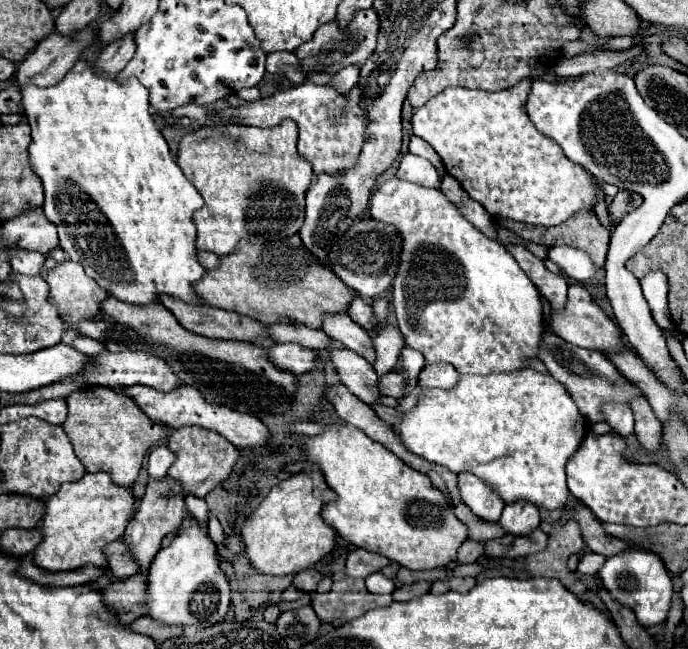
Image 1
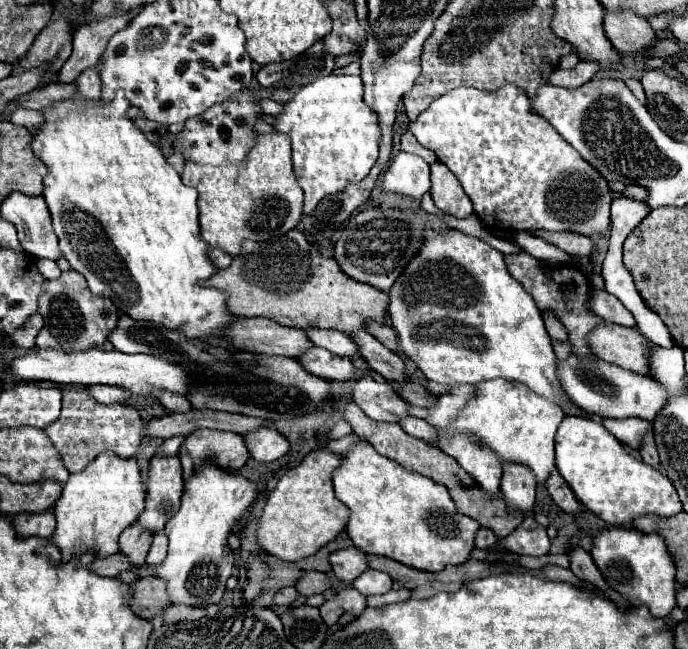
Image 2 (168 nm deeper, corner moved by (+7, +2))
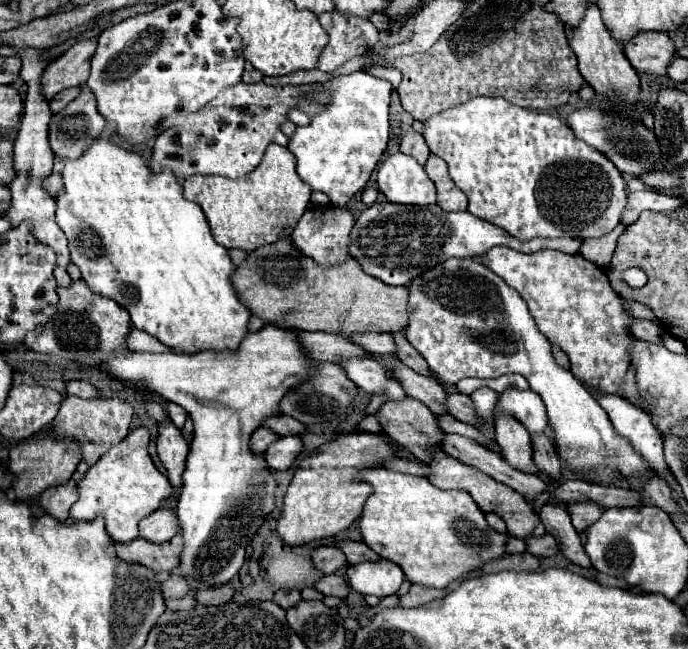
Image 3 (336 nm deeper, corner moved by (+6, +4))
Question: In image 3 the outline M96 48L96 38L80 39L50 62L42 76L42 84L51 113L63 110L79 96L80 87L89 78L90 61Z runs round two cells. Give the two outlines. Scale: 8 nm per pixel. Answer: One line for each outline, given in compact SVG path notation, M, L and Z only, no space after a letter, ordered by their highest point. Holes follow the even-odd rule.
M96 38L80 39L50 62L42 76L43 95L48 100L65 88L82 87L90 75L90 61L97 48Z
M80 87L65 88L61 92L58 92L55 97L48 100L51 113L56 114L60 110L63 110L63 108L67 107L69 103L79 96L80 92Z

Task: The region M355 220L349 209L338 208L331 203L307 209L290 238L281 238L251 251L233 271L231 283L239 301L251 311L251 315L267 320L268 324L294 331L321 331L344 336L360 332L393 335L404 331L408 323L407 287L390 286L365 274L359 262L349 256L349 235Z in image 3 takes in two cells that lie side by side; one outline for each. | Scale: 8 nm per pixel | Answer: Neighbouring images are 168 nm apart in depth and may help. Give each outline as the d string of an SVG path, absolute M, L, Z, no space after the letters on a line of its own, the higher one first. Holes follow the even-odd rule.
M331 203L326 206L314 206L305 211L297 227L293 230L290 240L305 256L315 260L317 264L339 265L350 257L348 254L349 235L356 223L355 220L354 214L346 207L338 208Z
M281 238L272 244L264 244L248 253L243 263L231 275L233 289L239 301L251 311L251 315L267 320L268 324L294 331L321 331L332 334L360 332L388 333L404 331L408 323L408 290L404 286L390 286L378 278L365 274L359 262L349 257L339 265L317 264L305 256L290 238Z

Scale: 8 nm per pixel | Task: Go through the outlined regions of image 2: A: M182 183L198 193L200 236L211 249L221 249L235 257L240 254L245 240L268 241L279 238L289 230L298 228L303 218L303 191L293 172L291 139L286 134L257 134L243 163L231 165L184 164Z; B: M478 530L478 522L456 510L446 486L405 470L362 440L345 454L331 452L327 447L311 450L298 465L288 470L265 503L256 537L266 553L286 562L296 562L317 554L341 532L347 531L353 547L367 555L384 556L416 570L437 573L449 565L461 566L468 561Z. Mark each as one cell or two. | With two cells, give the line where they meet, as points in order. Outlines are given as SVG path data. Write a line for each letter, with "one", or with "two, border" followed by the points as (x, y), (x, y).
A: one
B: two, border (343, 454), (340, 465), (332, 472), (332, 487), (334, 494), (350, 512), (345, 530)

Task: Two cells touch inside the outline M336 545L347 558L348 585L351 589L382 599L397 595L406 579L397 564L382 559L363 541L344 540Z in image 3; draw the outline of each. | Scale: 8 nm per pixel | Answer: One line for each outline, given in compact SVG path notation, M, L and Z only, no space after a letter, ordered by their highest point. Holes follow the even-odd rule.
M344 540L336 543L336 545L345 554L348 565L361 564L363 562L379 562L382 559L379 554L371 550L363 541Z
M384 559L379 562L348 565L347 577L351 589L382 599L397 595L406 579L403 570L397 564Z

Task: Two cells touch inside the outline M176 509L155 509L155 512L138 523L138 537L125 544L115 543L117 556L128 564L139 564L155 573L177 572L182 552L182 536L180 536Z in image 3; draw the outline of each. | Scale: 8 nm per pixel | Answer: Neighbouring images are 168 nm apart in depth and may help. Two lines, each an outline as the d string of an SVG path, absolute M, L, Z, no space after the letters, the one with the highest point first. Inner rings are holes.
M155 509L155 512L138 523L138 537L152 542L152 544L163 544L163 542L171 540L178 532L176 509Z
M178 533L163 544L152 544L137 537L125 544L115 543L115 551L128 564L139 564L155 573L177 572L182 552L182 536Z

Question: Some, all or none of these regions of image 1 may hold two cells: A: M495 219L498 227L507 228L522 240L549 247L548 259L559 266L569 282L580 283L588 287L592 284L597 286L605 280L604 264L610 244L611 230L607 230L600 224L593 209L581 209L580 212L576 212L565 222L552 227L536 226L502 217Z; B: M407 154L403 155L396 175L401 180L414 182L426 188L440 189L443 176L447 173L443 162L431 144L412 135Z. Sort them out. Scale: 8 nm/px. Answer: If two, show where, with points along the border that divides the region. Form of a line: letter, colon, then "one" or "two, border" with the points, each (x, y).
A: two, border (549, 249), (557, 244), (576, 247), (583, 250), (597, 266), (603, 267)
B: two, border (409, 152), (424, 157), (435, 168), (441, 181)

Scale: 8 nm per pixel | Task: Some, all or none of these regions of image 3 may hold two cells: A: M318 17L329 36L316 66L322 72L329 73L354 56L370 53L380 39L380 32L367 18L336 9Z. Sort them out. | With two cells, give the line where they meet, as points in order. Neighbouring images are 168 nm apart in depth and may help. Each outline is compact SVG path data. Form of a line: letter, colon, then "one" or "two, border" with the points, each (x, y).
A: one

